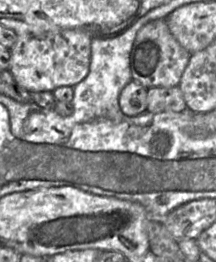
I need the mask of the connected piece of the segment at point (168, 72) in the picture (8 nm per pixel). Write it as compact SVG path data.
M165 19L151 21L138 31L133 43L130 54L132 80L146 88L178 86L190 57L171 34Z

